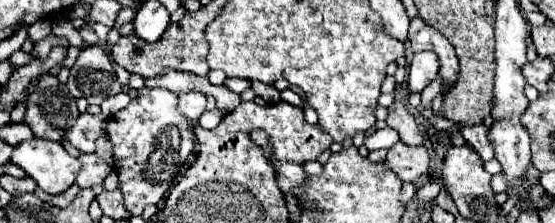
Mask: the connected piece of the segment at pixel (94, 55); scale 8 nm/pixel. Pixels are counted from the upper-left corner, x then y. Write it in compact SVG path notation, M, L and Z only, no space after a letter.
M99 45L85 47L79 53L71 67L67 89L73 97L85 97L87 103L95 105L101 105L107 97L121 91L115 69Z

